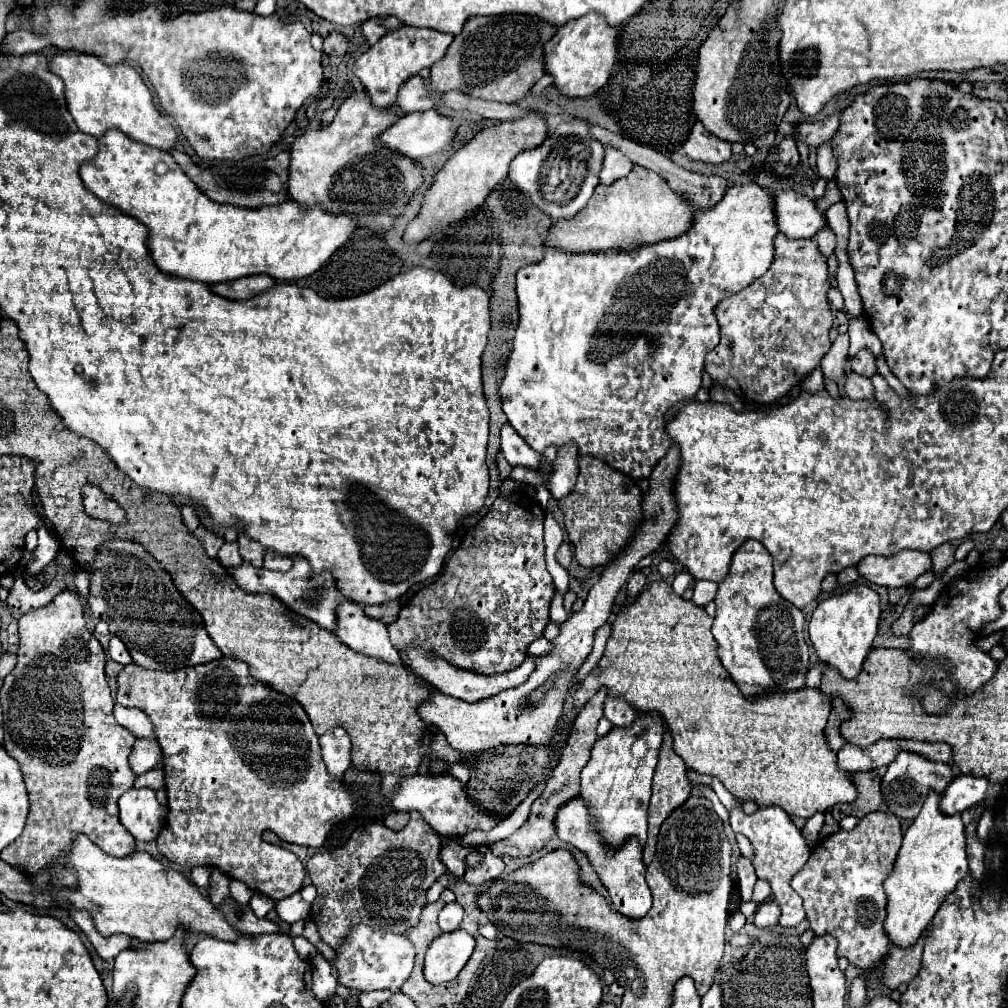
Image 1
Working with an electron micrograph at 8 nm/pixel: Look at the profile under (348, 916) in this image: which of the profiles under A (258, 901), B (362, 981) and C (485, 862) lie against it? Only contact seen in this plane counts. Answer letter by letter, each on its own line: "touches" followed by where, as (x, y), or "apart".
A: apart
B: touches (370, 928)
C: touches (440, 857)

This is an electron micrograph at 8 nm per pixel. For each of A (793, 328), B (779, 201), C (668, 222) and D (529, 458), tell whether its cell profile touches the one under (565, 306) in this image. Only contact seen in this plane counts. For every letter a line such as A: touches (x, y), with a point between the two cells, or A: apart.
A: touches (732, 296)
B: touches (773, 211)
C: touches (624, 247)
D: touches (523, 438)

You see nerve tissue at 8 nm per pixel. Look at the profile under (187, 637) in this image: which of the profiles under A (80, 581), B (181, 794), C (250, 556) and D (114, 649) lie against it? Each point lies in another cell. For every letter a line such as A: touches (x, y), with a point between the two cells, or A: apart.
A: touches (89, 586)
B: touches (176, 669)
C: apart
D: touches (125, 645)

